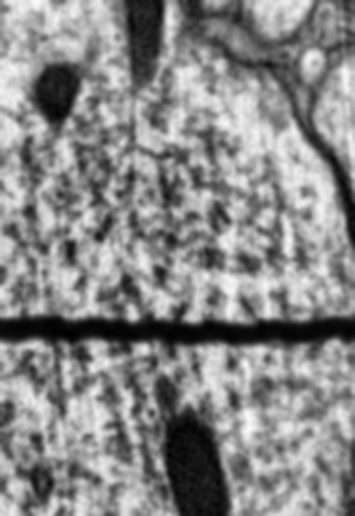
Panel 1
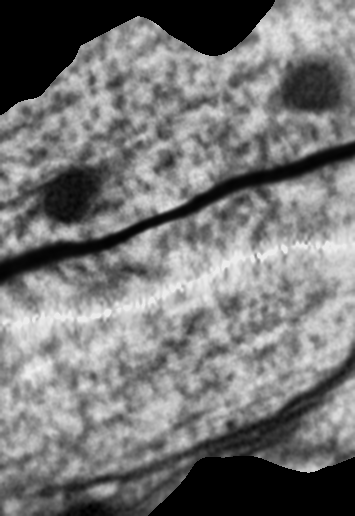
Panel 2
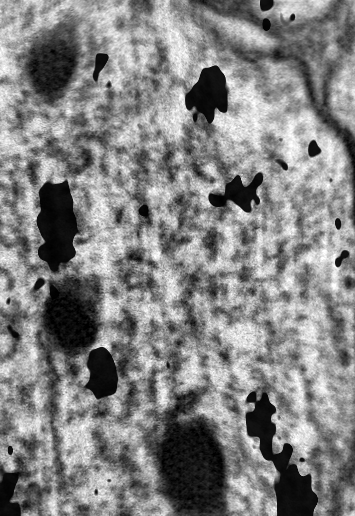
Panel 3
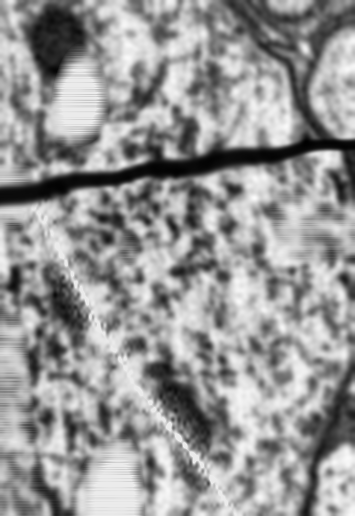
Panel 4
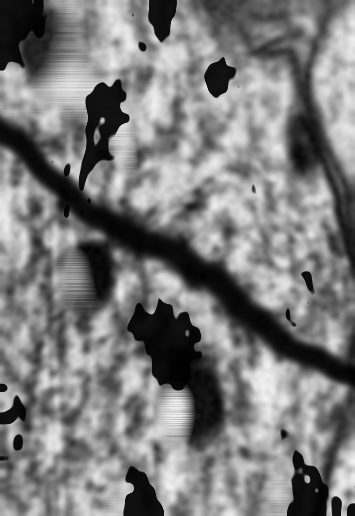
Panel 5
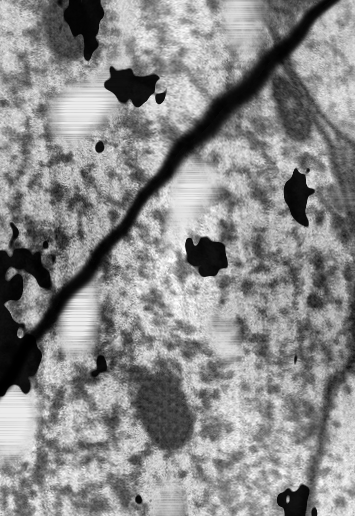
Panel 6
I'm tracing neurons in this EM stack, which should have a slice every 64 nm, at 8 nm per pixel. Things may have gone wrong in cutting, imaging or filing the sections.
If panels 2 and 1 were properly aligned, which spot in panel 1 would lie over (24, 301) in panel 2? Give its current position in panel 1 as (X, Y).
(193, 374)

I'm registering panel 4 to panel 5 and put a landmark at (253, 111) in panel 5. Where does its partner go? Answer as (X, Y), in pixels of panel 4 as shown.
(263, 107)

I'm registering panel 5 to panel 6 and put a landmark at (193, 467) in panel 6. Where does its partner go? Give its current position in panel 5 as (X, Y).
(220, 453)

